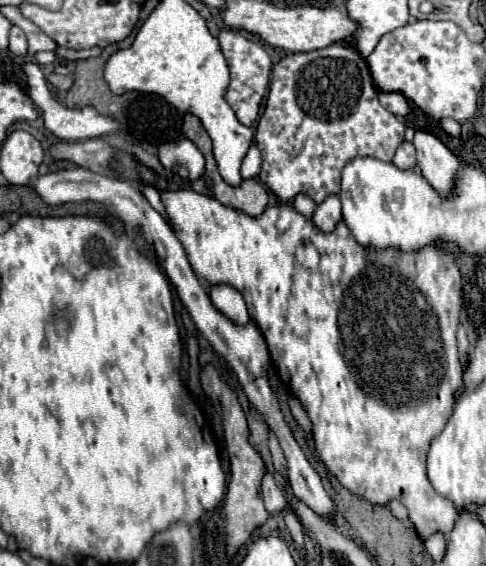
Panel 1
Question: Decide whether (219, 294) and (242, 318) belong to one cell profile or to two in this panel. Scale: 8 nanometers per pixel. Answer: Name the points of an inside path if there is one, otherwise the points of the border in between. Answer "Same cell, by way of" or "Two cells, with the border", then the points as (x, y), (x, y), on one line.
Same cell, by way of (233, 309)

